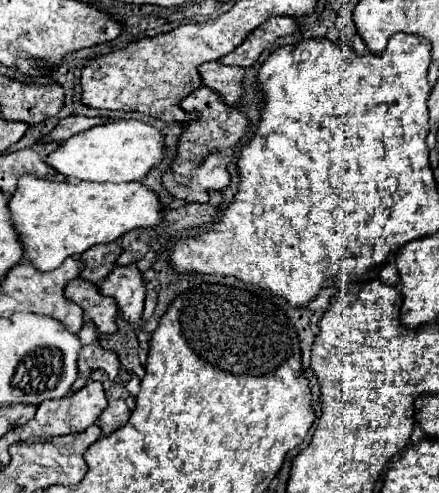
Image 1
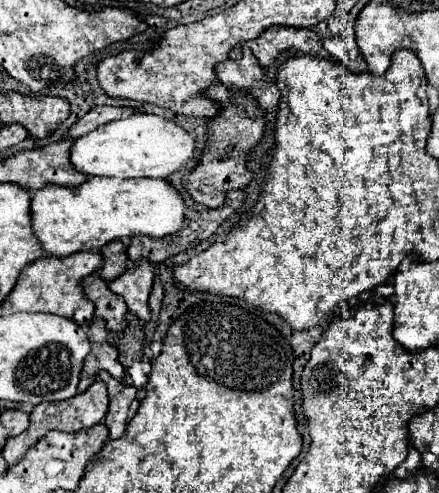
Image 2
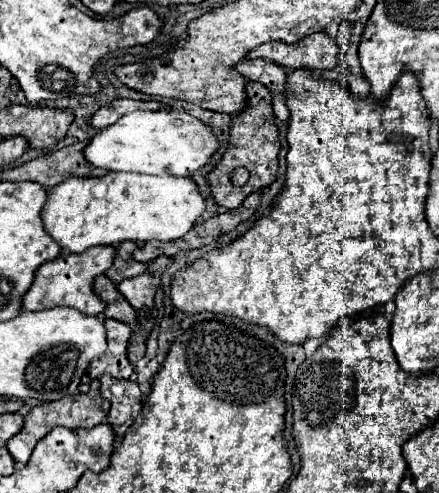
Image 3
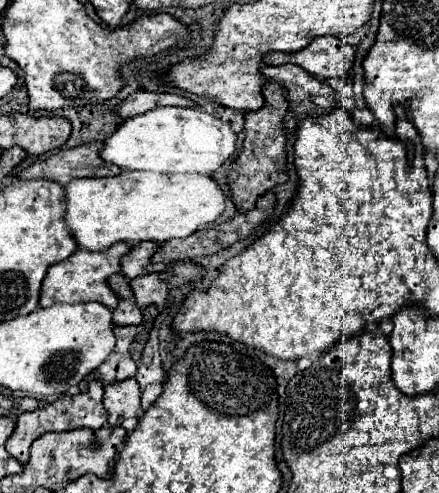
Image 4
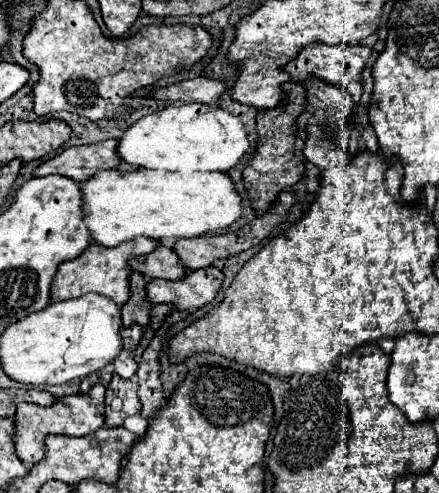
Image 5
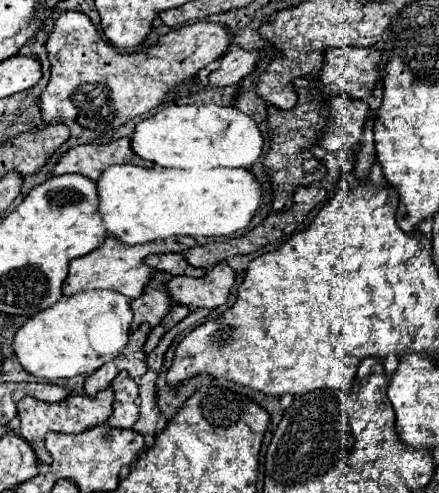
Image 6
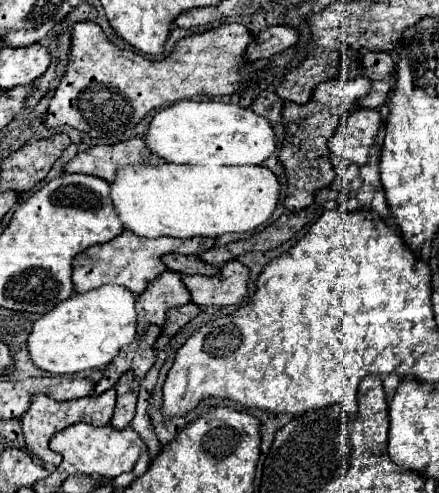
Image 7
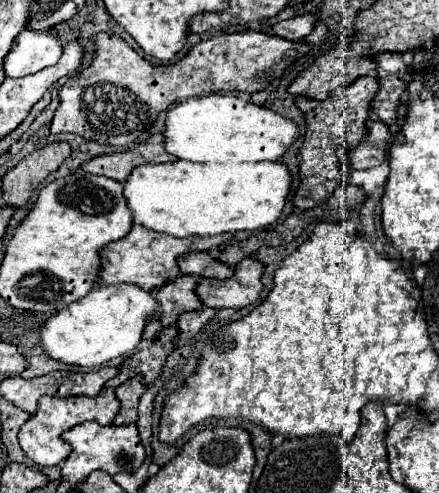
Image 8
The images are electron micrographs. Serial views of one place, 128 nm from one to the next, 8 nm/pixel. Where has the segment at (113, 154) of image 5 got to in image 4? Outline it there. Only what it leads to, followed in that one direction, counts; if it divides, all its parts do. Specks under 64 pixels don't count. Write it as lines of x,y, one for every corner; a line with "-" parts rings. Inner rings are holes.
88,142
70,150
60,150
52,154
46,160
34,162
32,166
24,168
18,178
22,180
52,180
58,184
68,184
74,178
104,178
104,176
116,176
122,170
118,166
112,166
104,160
100,160
100,148
102,142

